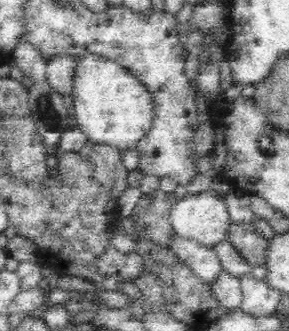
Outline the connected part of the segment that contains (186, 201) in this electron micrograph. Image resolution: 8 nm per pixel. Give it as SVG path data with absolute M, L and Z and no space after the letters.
M211 189L197 194L186 193L177 198L169 208L168 217L175 233L180 234L183 238L197 241L206 247L211 247L215 242L223 239L223 234L225 234L230 221L221 195L217 196Z

